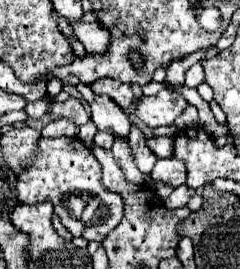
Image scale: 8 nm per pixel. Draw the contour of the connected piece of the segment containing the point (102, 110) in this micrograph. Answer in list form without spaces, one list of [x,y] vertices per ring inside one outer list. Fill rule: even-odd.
[[[78,85],[78,91],[92,107],[92,121],[98,129],[112,129],[114,135],[126,137],[130,131],[130,119],[128,115],[110,99],[104,95],[92,93],[88,85]]]

